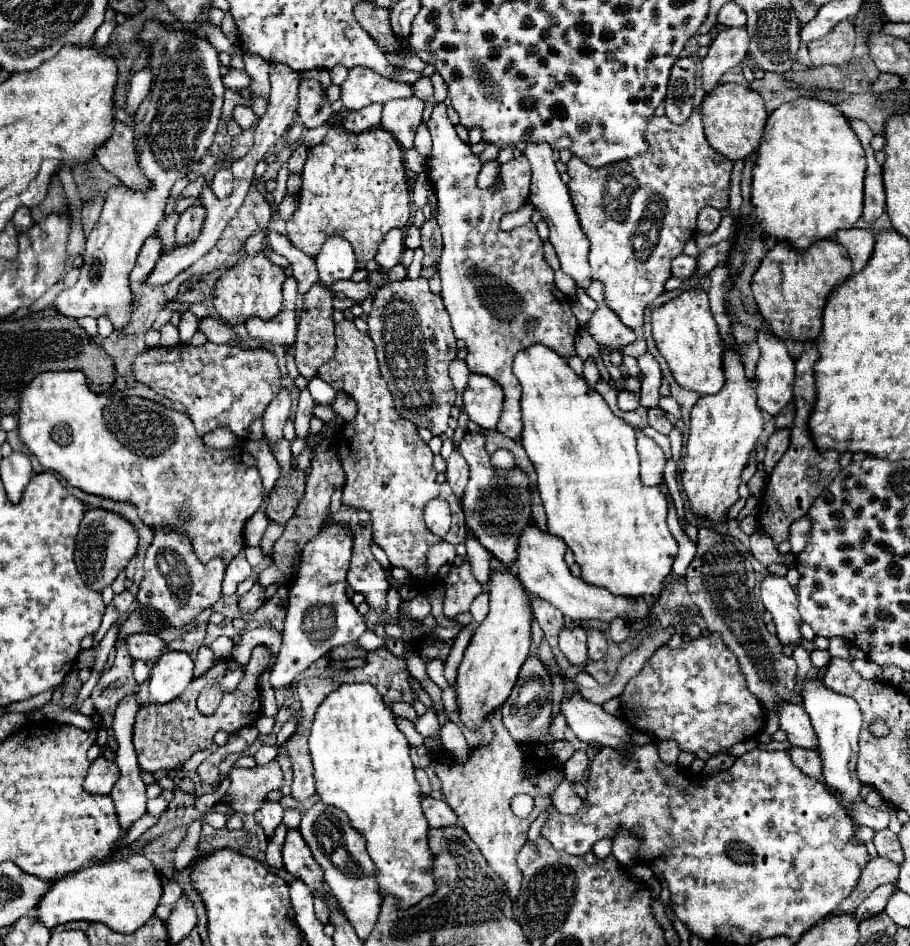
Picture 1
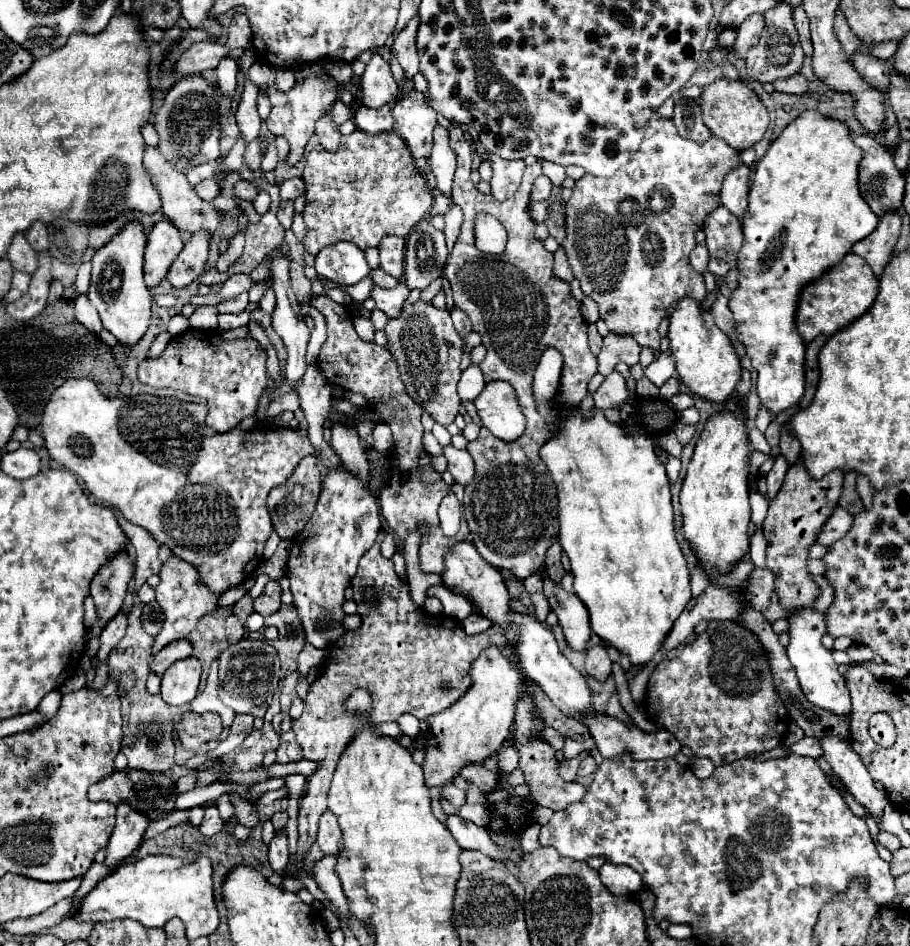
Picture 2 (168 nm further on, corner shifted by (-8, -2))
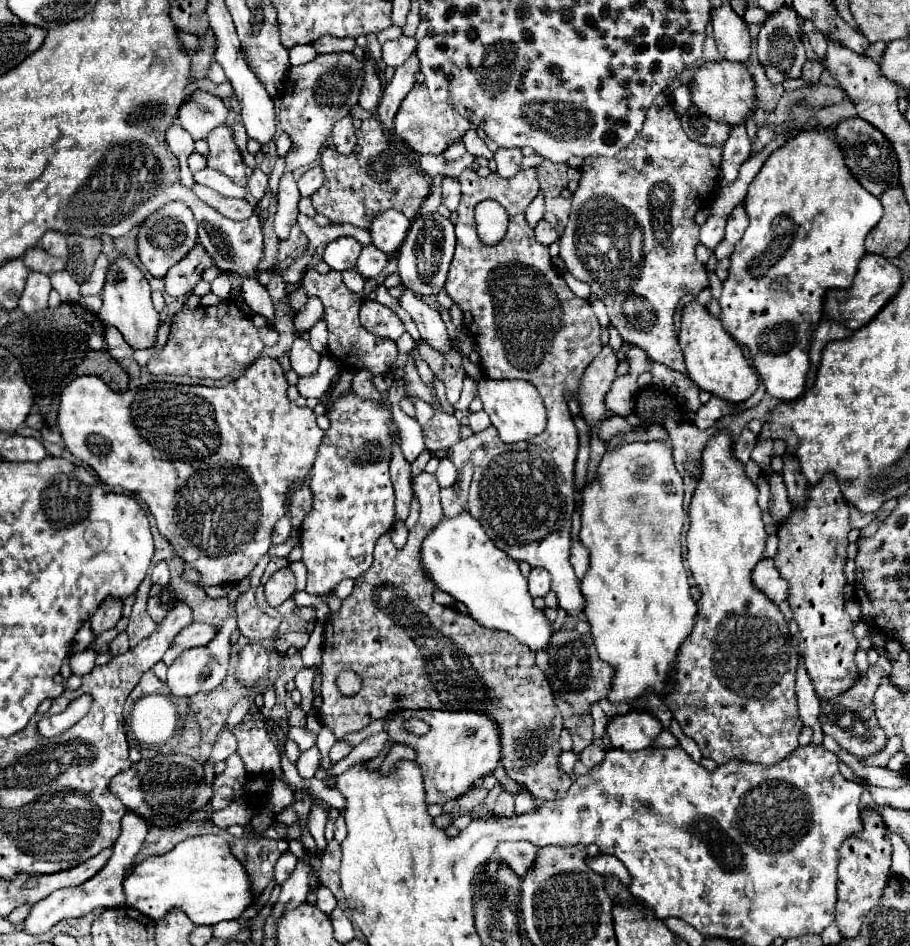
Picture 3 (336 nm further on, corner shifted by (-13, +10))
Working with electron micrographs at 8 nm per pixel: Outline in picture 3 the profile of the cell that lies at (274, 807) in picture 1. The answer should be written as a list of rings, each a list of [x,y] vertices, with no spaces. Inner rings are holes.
[[[292,852],[280,854],[280,858],[276,862],[276,882],[282,884],[290,876],[290,872],[294,870],[294,866],[296,866],[296,856]]]

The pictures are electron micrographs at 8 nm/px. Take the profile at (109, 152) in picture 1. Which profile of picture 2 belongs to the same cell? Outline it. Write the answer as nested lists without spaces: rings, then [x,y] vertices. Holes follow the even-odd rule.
[[[147,146],[145,148],[145,158],[143,158],[143,164],[147,168],[147,172],[153,176],[153,184],[159,188],[159,194],[161,194],[161,200],[163,200],[163,214],[181,230],[181,232],[215,232],[219,228],[219,224],[223,222],[223,214],[221,210],[217,210],[211,202],[205,202],[197,196],[197,192],[193,190],[193,186],[187,182],[185,174],[181,170],[175,170],[175,166],[171,166],[165,156],[153,148],[153,146]]]

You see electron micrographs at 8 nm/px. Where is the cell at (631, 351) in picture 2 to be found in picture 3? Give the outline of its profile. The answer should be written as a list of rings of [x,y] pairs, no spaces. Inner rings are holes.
[[[604,346],[602,352],[594,358],[594,362],[586,368],[586,374],[580,382],[578,402],[582,404],[582,416],[594,426],[598,420],[614,416],[604,406],[604,396],[610,390],[610,384],[616,376],[618,356],[610,346]]]

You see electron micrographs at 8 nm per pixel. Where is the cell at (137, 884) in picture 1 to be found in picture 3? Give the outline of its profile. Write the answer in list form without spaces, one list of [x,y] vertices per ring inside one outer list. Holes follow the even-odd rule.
[[[196,836],[188,838],[180,844],[176,844],[168,854],[162,856],[148,856],[144,862],[136,864],[128,878],[122,882],[126,902],[140,910],[142,914],[160,920],[162,914],[170,912],[172,908],[182,908],[194,924],[208,924],[214,926],[222,920],[234,920],[238,918],[244,908],[252,904],[252,894],[250,894],[250,882],[248,876],[242,868],[242,864],[232,856],[228,842],[222,836]]]

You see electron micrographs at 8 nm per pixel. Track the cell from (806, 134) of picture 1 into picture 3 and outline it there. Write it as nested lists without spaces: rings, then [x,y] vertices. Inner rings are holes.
[[[832,128],[800,130],[784,146],[774,150],[760,174],[752,180],[744,208],[750,226],[730,256],[730,274],[720,296],[720,320],[732,338],[750,348],[766,392],[782,402],[790,402],[806,390],[806,374],[810,370],[808,348],[822,318],[822,298],[828,288],[850,286],[858,262],[866,252],[864,238],[880,222],[884,208],[876,196],[854,180]]]

